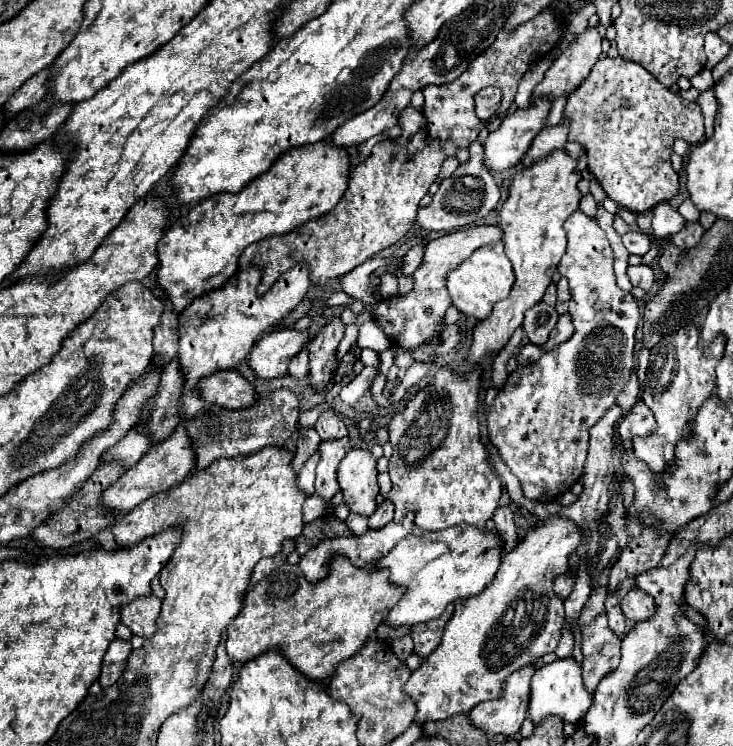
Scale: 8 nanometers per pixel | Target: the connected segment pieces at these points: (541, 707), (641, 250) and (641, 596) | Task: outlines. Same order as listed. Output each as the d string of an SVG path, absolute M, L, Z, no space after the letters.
M563 658L563 660L555 660L553 664L539 668L533 674L527 714L533 724L539 724L547 716L561 716L566 722L576 723L585 716L591 702L593 702L593 696L583 688L581 666L573 658Z
M627 232L627 234L623 234L623 244L629 250L629 254L643 256L651 246L651 238L647 238L639 232Z
M633 588L621 602L623 614L629 622L641 622L641 620L649 620L655 614L655 602L653 598L643 592L641 588Z

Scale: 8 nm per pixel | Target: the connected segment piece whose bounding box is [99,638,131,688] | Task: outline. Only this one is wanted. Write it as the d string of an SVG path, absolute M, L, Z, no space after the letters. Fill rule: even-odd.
M115 638L115 642L109 646L109 652L105 654L103 672L99 676L99 682L101 682L103 688L107 688L113 682L117 682L117 678L121 676L121 672L125 668L125 662L127 662L129 652L131 652L131 644L127 640Z

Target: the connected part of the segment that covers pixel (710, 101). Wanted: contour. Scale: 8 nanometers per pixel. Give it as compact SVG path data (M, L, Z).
M705 90L701 92L697 104L701 106L703 110L703 116L705 116L705 130L707 130L707 138L713 134L713 120L715 120L715 112L717 112L717 100L713 96L713 90Z

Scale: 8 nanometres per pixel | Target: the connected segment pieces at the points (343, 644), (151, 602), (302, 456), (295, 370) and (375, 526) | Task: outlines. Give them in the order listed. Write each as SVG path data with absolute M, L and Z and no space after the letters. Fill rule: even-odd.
M347 558L333 560L329 576L319 580L317 584L309 584L299 566L283 564L281 568L273 570L265 580L257 582L245 594L243 610L227 628L227 640L225 640L227 654L231 662L245 664L269 650L279 650L287 658L287 662L291 662L293 668L299 670L305 678L323 682L331 678L341 660L353 656L363 646L363 642L377 630L377 626L385 620L387 612L403 596L401 592L403 590L399 586L393 586L389 582L387 570L379 568L375 570L373 564L357 568Z
M153 594L137 596L131 604L121 606L121 622L137 636L153 636L155 620L161 612L161 600Z
M301 428L301 430L299 430L297 454L295 454L293 462L291 462L293 472L299 472L301 466L303 466L303 462L305 462L311 454L315 454L319 442L321 442L321 438L319 438L319 434L315 432L315 428Z
M301 350L293 360L291 360L291 364L288 366L288 373L291 376L295 376L295 378L305 378L309 371L309 357L308 350Z
M389 500L381 502L377 506L377 510L369 516L369 528L371 530L381 530L385 524L389 524L393 520L393 504Z

